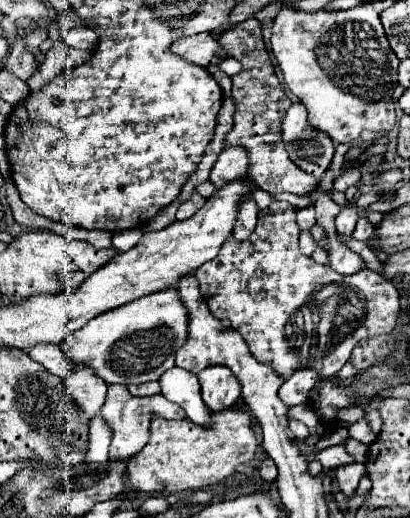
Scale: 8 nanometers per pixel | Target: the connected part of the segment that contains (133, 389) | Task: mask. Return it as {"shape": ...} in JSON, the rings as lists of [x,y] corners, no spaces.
{"shape":[[[152,381],[144,385],[128,385],[128,391],[136,397],[146,397],[146,395],[156,395],[160,389],[158,389],[158,381]]]}

